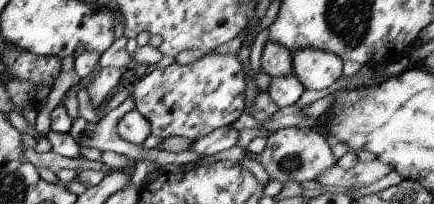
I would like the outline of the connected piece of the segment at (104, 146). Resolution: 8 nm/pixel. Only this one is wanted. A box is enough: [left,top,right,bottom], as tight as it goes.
[69,93,203,171]

